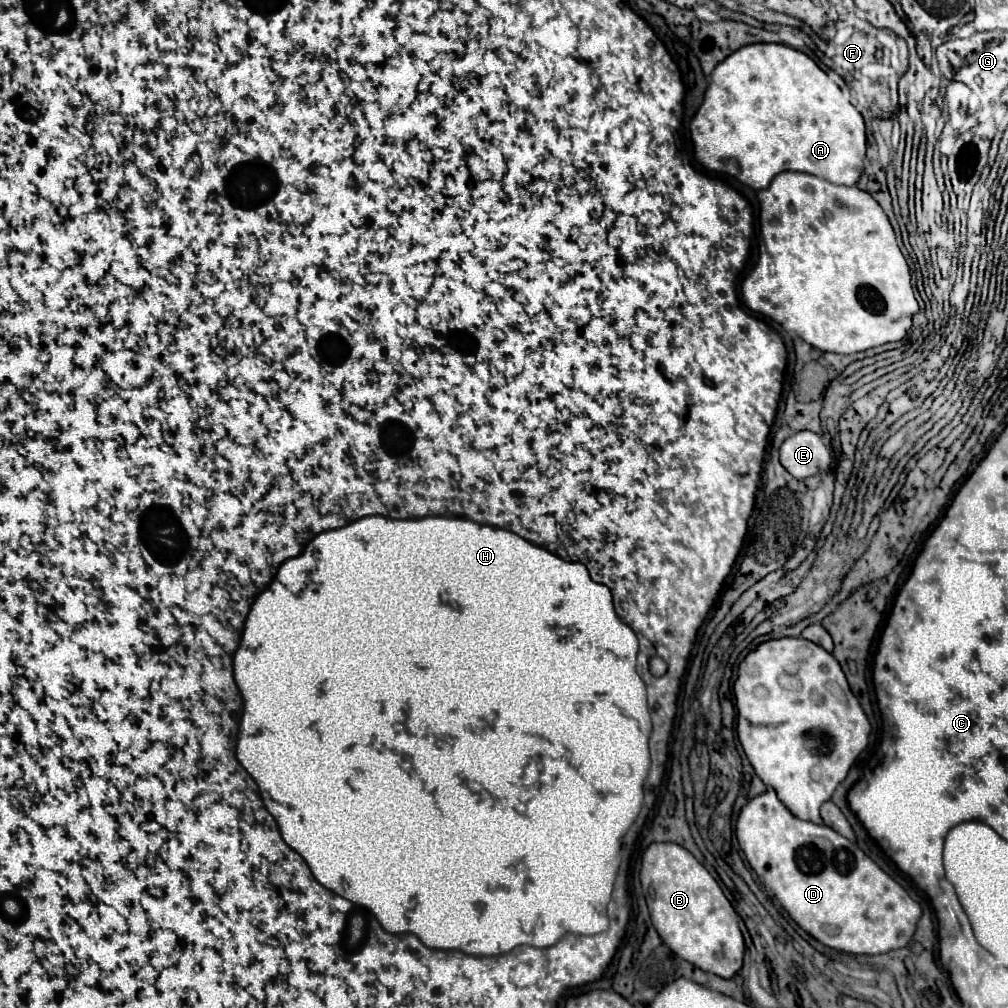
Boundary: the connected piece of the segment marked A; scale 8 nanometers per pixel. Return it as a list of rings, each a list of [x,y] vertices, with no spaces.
[[[749,44],[727,56],[713,70],[703,104],[689,130],[701,166],[729,174],[753,190],[767,188],[777,174],[787,170],[813,174],[843,186],[855,186],[863,174],[867,138],[861,114],[809,56],[783,44]]]

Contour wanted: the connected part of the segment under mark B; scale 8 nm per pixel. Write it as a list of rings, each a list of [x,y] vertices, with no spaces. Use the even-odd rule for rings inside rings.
[[[653,842],[643,854],[641,886],[643,886],[643,894],[645,894],[649,914],[651,914],[657,934],[661,936],[665,946],[669,946],[679,958],[721,978],[733,978],[741,970],[745,942],[739,929],[740,917],[729,904],[729,900],[725,898],[715,878],[697,862],[697,858],[689,850],[671,842]]]

